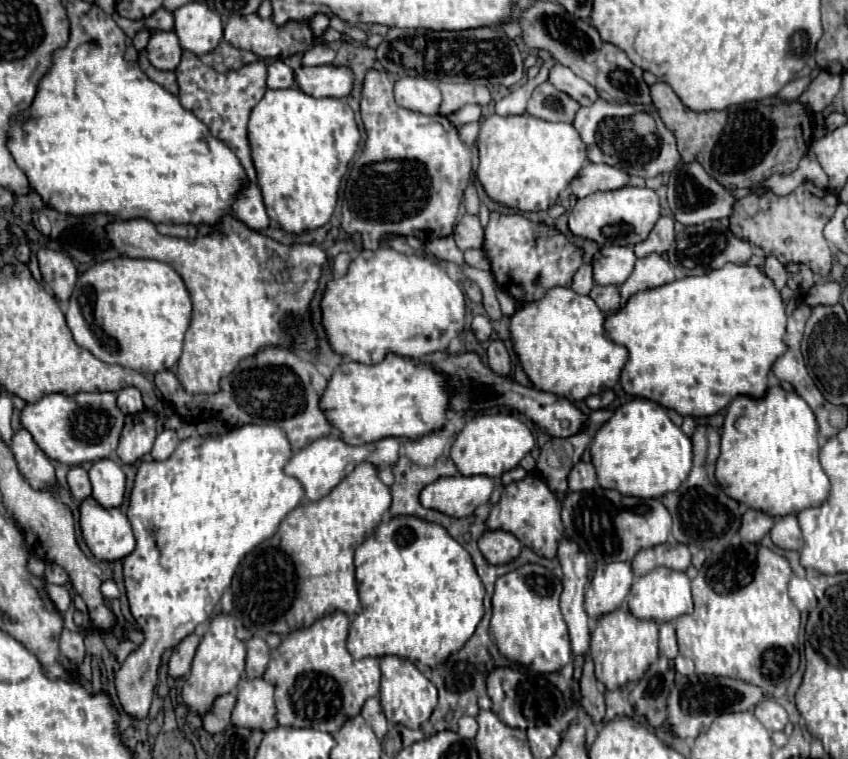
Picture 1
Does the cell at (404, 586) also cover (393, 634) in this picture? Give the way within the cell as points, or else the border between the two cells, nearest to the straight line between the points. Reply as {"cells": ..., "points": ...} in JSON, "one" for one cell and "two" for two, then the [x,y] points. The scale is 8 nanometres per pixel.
{"cells":"one","points":[[406,624]]}

